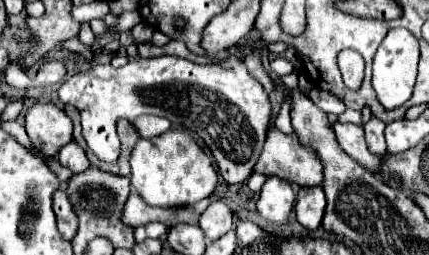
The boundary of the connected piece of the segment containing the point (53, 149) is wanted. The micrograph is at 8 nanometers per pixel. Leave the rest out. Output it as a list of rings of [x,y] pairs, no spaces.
[[[35,103],[25,113],[25,129],[35,147],[39,147],[49,157],[57,157],[59,149],[71,141],[73,125],[63,109],[57,105]]]

